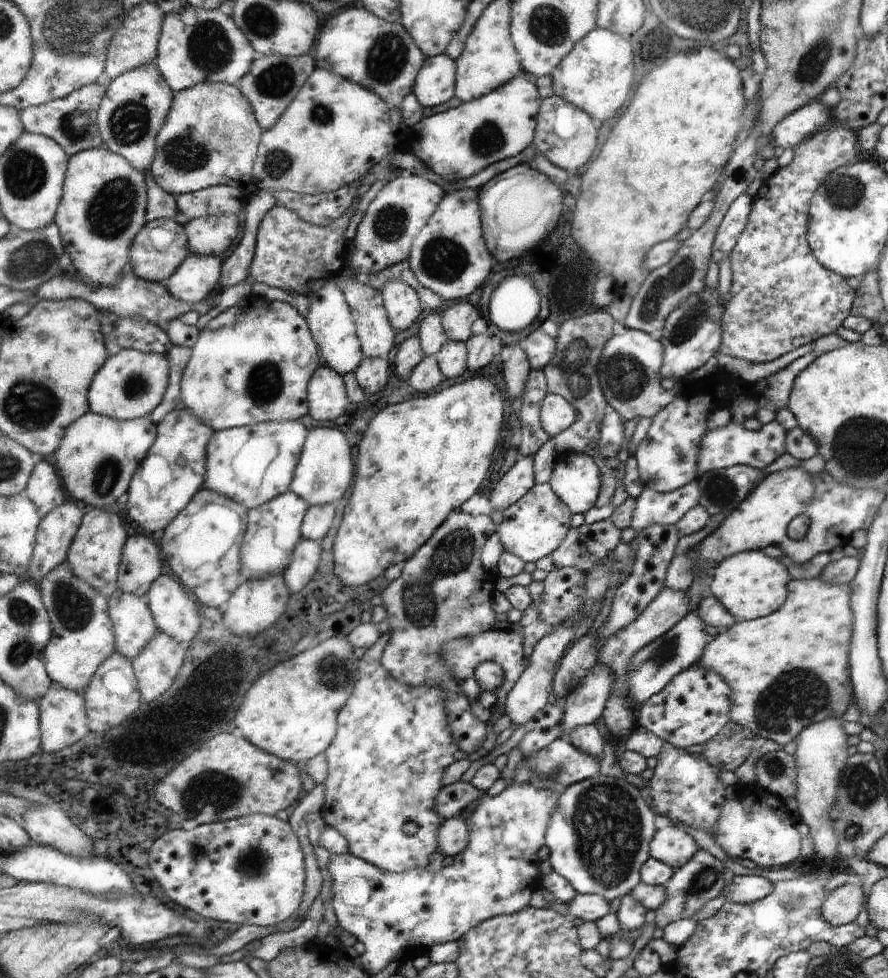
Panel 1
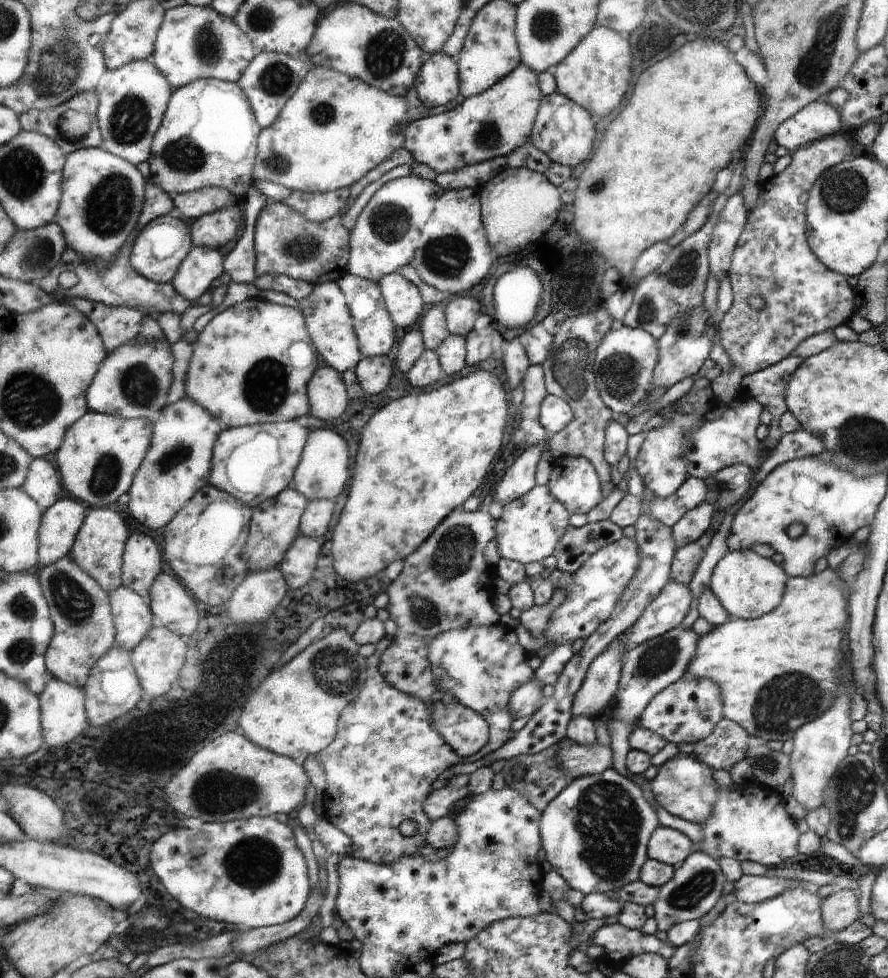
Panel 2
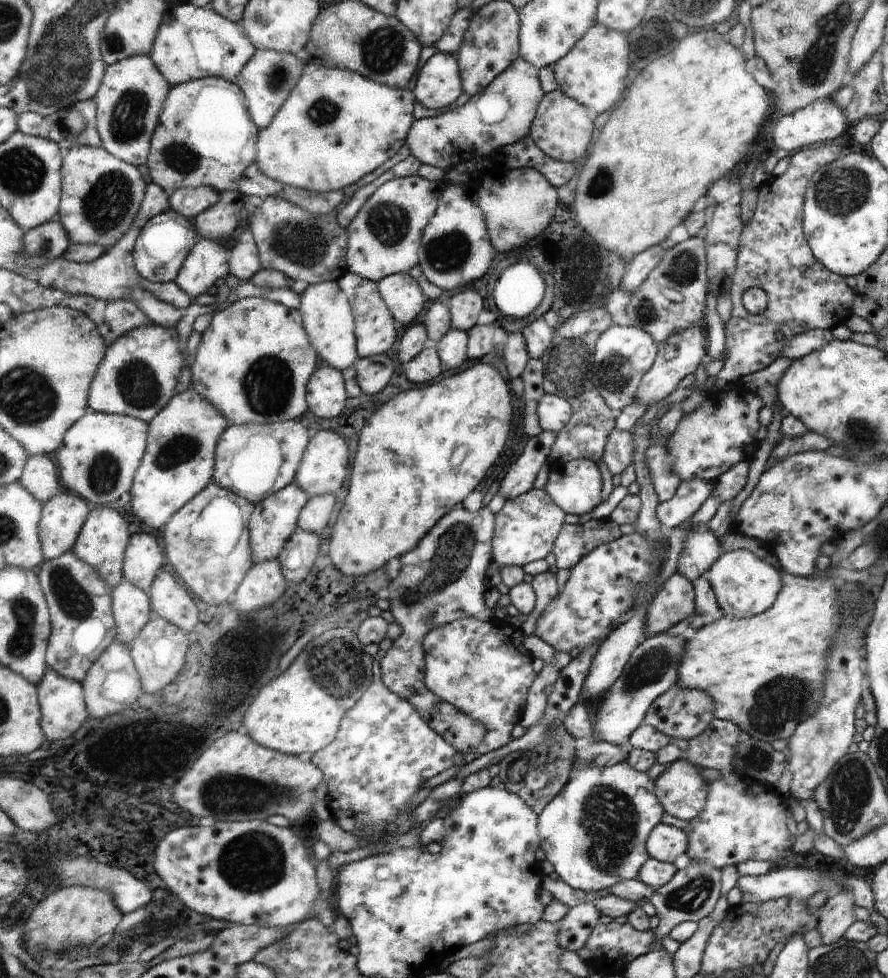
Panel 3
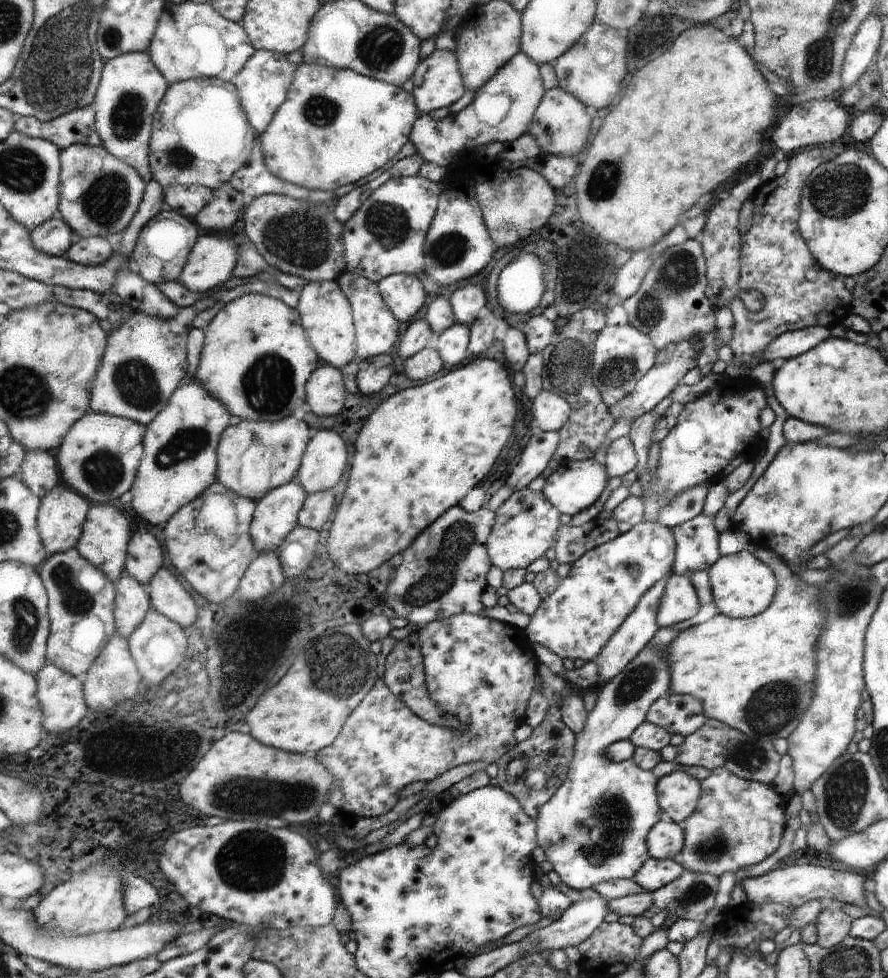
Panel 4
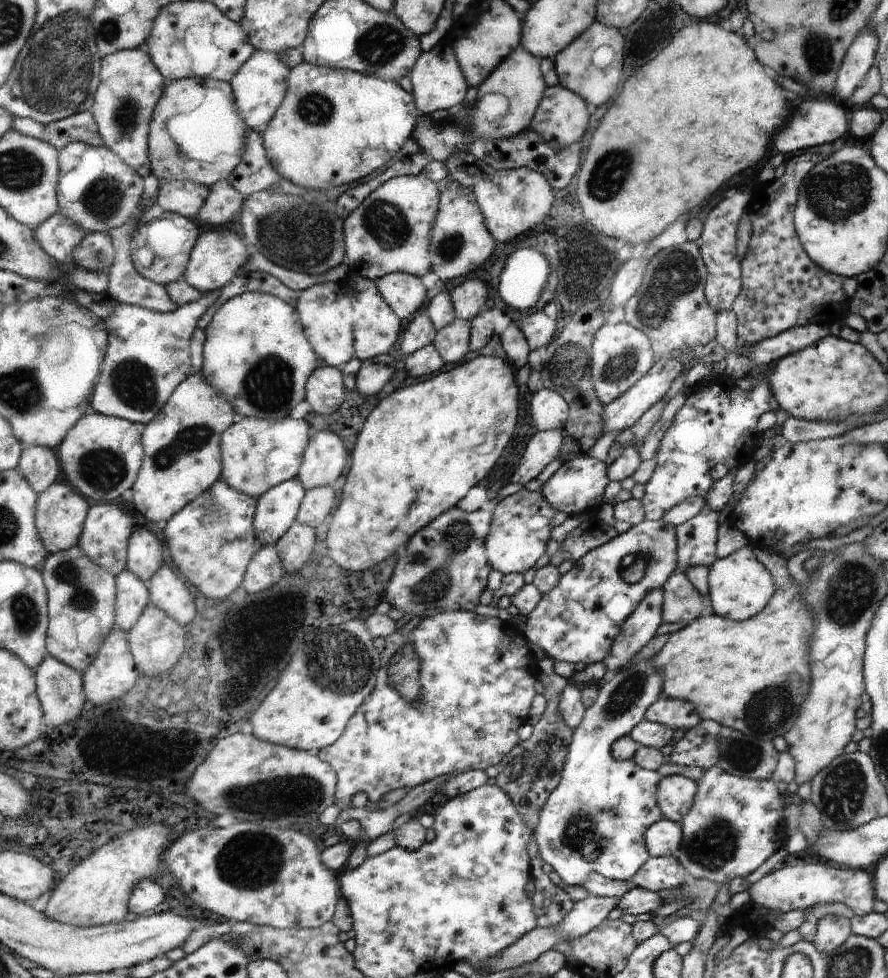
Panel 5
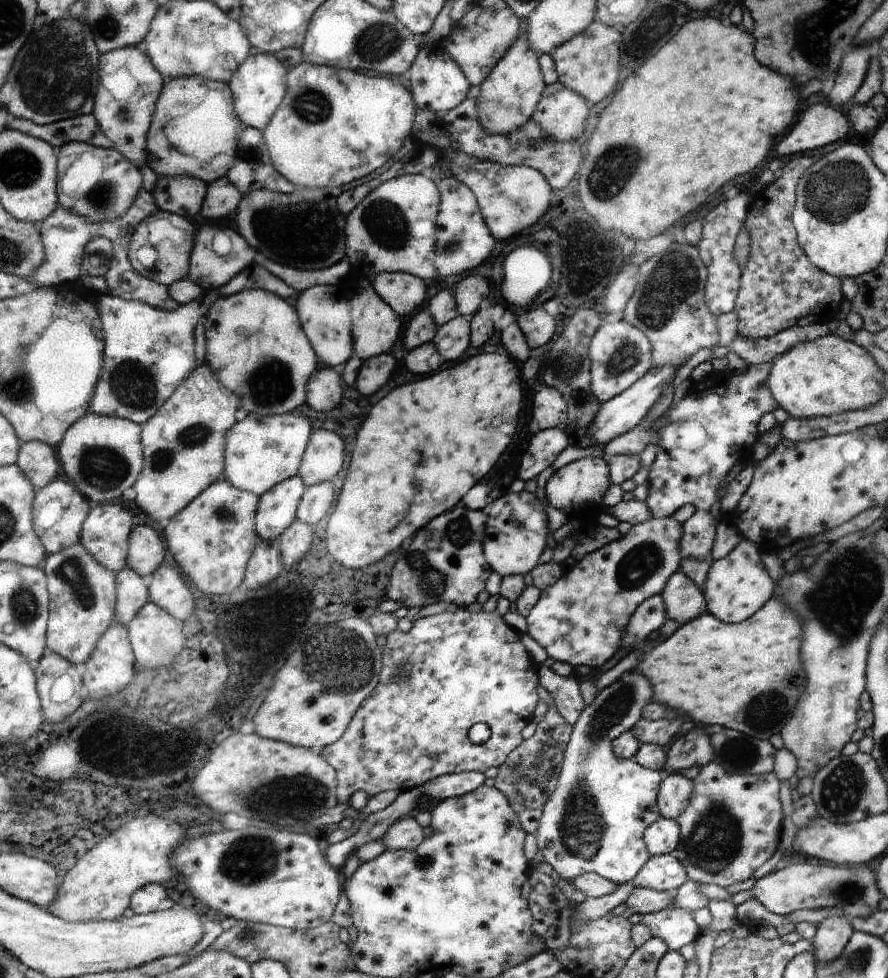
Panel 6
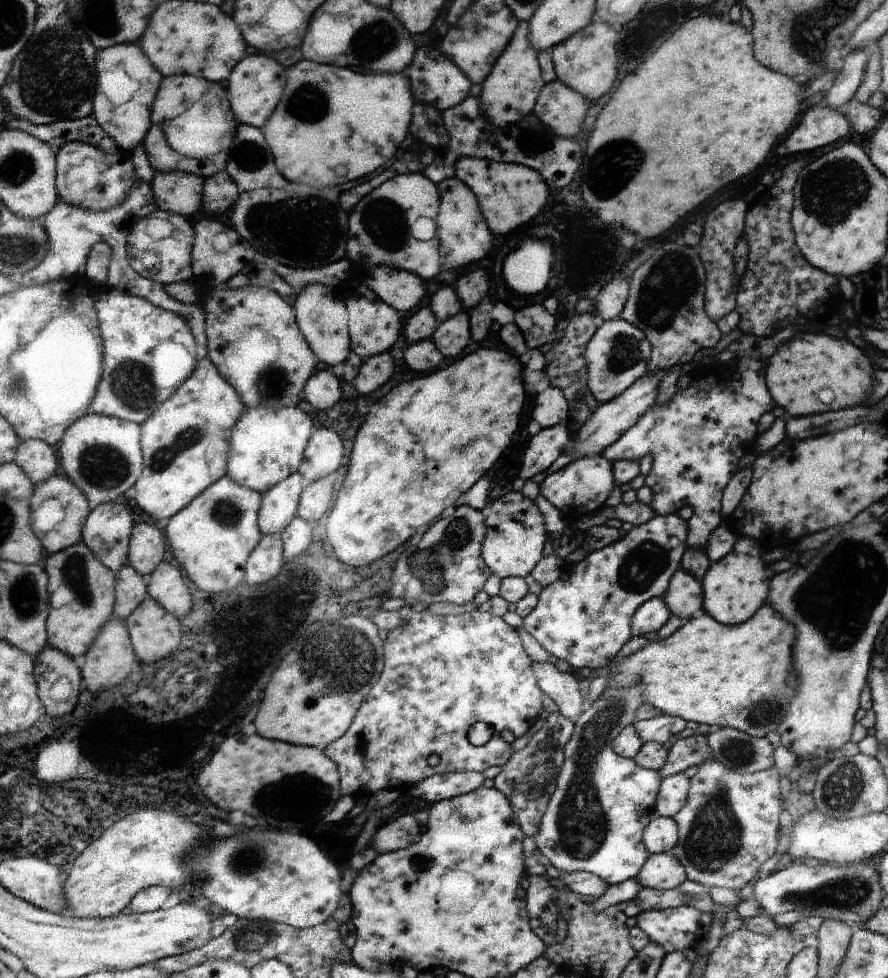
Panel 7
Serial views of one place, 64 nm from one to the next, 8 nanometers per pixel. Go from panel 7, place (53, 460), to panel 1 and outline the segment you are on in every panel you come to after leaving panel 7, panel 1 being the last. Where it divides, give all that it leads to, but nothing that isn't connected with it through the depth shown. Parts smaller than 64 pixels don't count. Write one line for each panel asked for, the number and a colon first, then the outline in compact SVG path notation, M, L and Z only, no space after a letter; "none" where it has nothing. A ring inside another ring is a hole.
1: M39 458L37 468L29 480L29 488L25 490L25 496L37 504L43 518L47 518L55 508L61 508L67 502L67 488L63 488L63 478L59 478L57 472L59 470L55 470L49 462L43 462Z
2: M35 458L33 460L23 490L29 496L33 496L33 500L37 500L37 504L41 504L43 512L53 508L63 498L61 496L63 486L61 486L61 480L59 480L59 472L45 458Z
3: M31 456L23 472L23 478L19 482L45 506L57 496L57 488L59 488L57 466L49 456Z
4: M33 452L33 454L27 454L27 460L19 476L43 500L59 486L57 464L59 460L55 460L49 452Z
5: M27 446L23 450L19 470L41 496L59 482L59 456L51 448Z
6: M27 442L21 448L19 462L21 470L29 476L29 480L35 484L37 492L53 484L59 476L59 460L53 450L53 446L43 444L43 442Z

